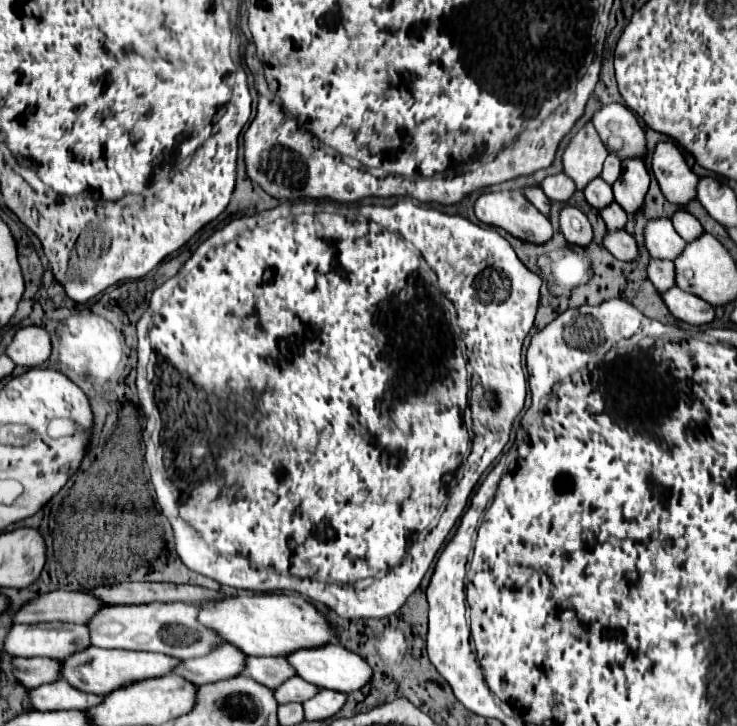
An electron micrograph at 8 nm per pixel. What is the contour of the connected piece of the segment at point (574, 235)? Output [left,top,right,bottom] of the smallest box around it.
[559,206,593,248]

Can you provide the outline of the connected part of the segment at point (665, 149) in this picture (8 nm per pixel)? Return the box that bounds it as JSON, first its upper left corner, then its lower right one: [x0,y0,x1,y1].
[651,142,697,208]

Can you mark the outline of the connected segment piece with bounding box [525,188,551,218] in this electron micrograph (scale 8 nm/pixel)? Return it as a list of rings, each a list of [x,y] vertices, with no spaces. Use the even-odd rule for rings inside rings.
[[[527,188],[525,190],[525,198],[543,214],[543,216],[547,216],[549,218],[549,210],[551,210],[551,202],[549,202],[549,198],[543,194],[543,190],[541,188]]]

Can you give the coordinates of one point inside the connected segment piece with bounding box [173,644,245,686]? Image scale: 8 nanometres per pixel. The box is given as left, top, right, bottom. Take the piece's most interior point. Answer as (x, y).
(224, 663)

